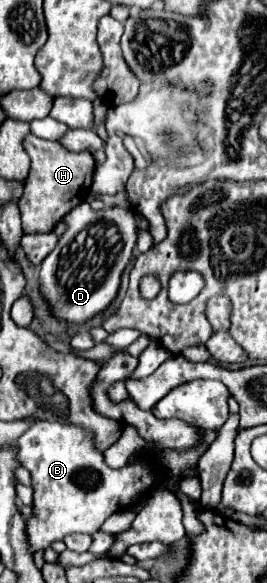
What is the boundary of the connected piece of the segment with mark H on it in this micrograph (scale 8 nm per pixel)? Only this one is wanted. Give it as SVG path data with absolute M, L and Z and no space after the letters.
M32 134L24 138L24 148L32 158L32 166L26 178L24 198L20 198L18 204L22 214L22 228L24 234L50 232L72 208L86 200L92 184L94 158L90 152L70 152L60 142L40 140Z

